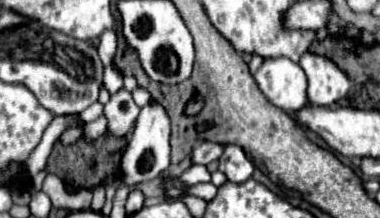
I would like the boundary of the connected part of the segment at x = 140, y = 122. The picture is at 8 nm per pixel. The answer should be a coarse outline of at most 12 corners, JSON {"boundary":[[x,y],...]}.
{"boundary":[[150,101],[122,155],[128,187],[170,167],[171,123]]}

